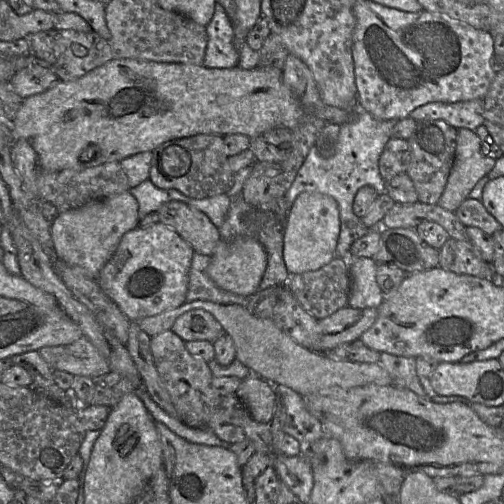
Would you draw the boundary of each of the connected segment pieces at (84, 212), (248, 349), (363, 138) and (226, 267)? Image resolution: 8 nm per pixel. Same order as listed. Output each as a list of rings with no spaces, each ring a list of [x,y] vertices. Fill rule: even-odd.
[[[129,191],[90,201],[79,208],[58,214],[51,222],[56,257],[69,265],[83,268],[96,279],[122,237],[138,226],[138,202]]]
[[[205,300],[185,302],[181,306],[155,316],[142,318],[139,327],[150,337],[171,330],[176,319],[183,313],[202,309],[209,312],[231,336],[236,349],[236,359],[272,385],[285,385],[302,397],[325,388],[350,389],[368,384],[380,386],[394,384],[387,370],[380,363],[361,363],[349,359],[336,359],[331,354],[312,351],[298,344],[282,331],[272,318],[259,318],[240,304],[218,304]]]
[[[358,111],[349,121],[340,125],[335,152],[328,158],[322,157],[313,146],[294,181],[285,194],[288,210],[303,192],[319,192],[335,199],[340,214],[340,234],[335,250],[335,258],[350,258],[352,243],[369,232],[362,219],[353,211],[356,193],[363,186],[373,187],[378,195],[386,192],[385,180],[379,171],[379,158],[397,120],[379,120],[367,112]]]
[[[241,236],[231,241],[221,239],[210,258],[206,272],[219,288],[245,297],[259,290],[267,266],[267,254],[256,237]]]

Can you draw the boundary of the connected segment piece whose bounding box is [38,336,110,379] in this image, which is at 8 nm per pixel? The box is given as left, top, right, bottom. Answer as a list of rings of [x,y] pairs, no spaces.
[[[86,336],[70,344],[43,347],[38,352],[53,370],[74,376],[95,379],[110,372],[108,362]]]

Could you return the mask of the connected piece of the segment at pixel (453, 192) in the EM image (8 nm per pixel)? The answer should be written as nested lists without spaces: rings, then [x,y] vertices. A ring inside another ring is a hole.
[[[458,130],[454,164],[438,202],[444,209],[455,212],[469,198],[476,183],[494,167],[496,159],[484,154],[481,144],[475,131]]]

